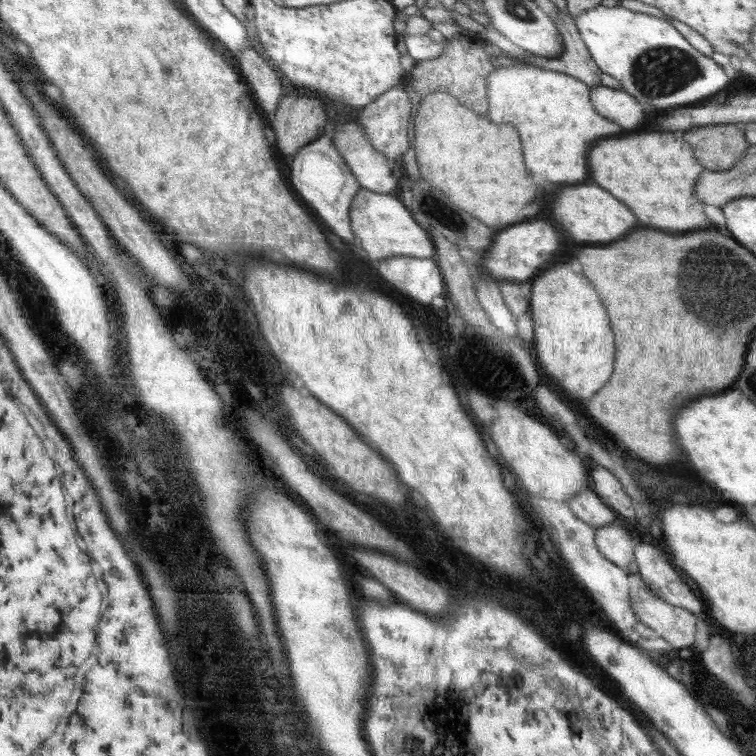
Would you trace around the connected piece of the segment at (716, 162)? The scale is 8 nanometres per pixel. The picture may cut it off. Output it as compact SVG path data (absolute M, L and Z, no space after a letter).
M734 124L696 127L685 131L683 136L693 148L696 159L713 171L736 166L750 146L745 133Z

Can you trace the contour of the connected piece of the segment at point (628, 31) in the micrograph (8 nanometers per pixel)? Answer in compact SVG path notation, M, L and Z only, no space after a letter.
M616 4L601 5L574 18L582 41L591 52L601 72L616 78L620 86L640 102L648 102L656 108L674 110L678 106L694 106L696 100L710 98L712 94L720 92L722 88L730 84L728 74L724 74L724 70L720 70L720 66L712 58L694 49L679 30L666 22L666 19L660 20L648 14L632 12L619 4L618 6Z

